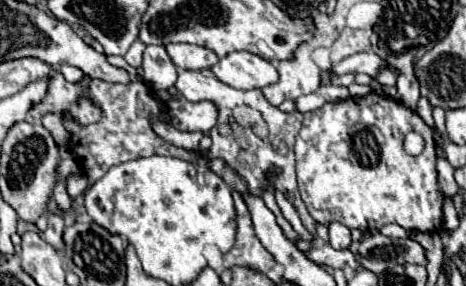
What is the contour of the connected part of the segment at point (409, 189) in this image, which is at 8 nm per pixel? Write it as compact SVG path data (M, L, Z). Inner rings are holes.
M369 93L361 99L351 97L339 103L325 103L323 107L305 113L303 127L295 143L295 157L301 199L307 205L311 217L321 225L339 221L349 229L359 229L363 235L367 235L369 229L381 229L387 223L397 223L407 231L429 233L443 227L441 207L445 195L437 185L433 131L421 121L415 111L391 97ZM409 131L417 131L425 139L425 149L417 157L407 155L403 149L403 137Z

